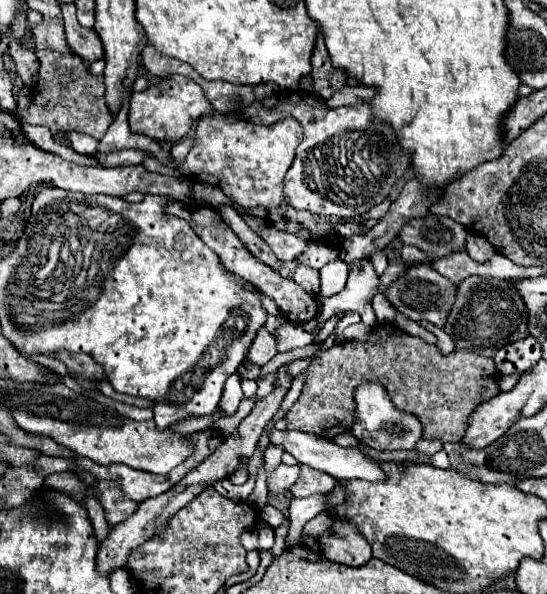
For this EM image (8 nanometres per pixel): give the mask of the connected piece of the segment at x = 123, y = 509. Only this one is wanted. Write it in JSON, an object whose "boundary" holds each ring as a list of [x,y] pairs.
{"boundary":[[[115,480],[97,482],[95,492],[99,496],[99,502],[105,508],[105,516],[107,516],[107,522],[111,522],[111,526],[121,524],[139,506],[139,504],[135,504],[123,496],[123,490],[121,490],[119,482],[115,482]]]}

